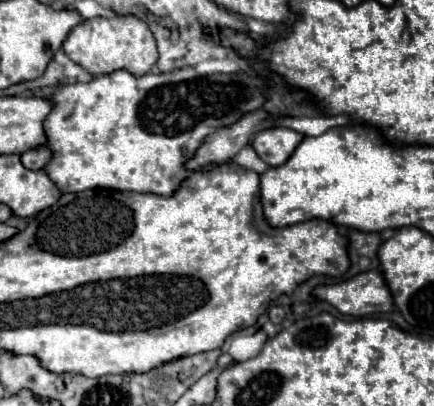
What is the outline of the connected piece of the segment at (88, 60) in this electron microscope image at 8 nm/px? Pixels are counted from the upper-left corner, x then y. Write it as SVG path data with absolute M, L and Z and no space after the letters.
M112 16L112 18L90 18L82 20L78 26L74 26L68 34L68 38L62 44L68 58L76 64L80 64L90 74L110 74L116 70L128 70L134 76L146 74L158 60L156 40L146 26L136 16Z

